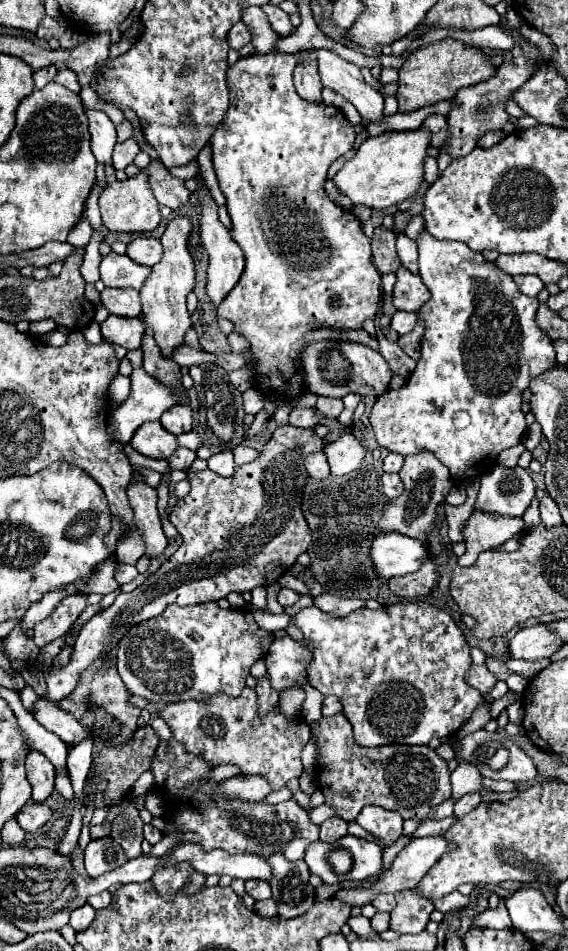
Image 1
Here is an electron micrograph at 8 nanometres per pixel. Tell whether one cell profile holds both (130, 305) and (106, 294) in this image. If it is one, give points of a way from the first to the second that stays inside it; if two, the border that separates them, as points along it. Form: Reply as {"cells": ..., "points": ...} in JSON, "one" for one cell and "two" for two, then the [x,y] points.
{"cells":"one","points":[[120,307]]}

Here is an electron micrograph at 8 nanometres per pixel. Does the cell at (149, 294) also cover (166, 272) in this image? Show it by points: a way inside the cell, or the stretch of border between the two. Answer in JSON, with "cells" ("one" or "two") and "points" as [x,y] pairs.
{"cells":"one","points":[[156,281]]}

